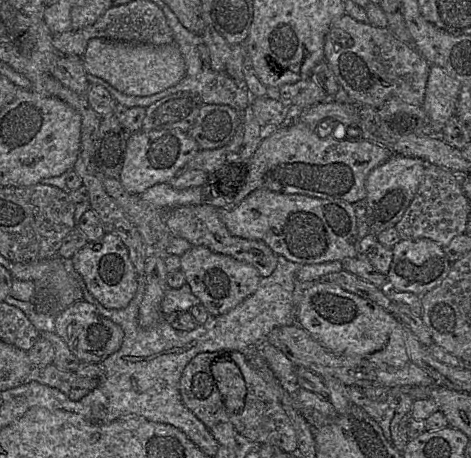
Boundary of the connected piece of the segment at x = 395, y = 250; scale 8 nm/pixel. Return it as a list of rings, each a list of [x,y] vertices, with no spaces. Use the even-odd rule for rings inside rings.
[[[401,239],[392,248],[392,253],[393,258],[386,281],[396,291],[412,292],[421,296],[440,285],[449,272],[451,262],[443,248],[431,239]]]

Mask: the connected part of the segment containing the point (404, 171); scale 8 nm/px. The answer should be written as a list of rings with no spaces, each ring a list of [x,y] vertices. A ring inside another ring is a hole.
[[[393,154],[388,160],[369,172],[366,177],[366,215],[373,235],[394,227],[413,199],[424,175],[427,163],[420,158]]]

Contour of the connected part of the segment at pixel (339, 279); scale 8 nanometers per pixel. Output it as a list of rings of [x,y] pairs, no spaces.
[[[344,269],[339,272],[327,274],[318,282],[337,285],[348,292],[376,303],[390,312],[392,301],[383,292],[381,287],[377,287]]]

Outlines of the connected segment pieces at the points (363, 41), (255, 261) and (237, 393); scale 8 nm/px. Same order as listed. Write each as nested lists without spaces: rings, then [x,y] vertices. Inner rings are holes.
[[[347,14],[342,15],[331,24],[325,36],[324,60],[347,94],[348,102],[378,108],[390,98],[396,97],[411,105],[423,104],[431,64],[414,46],[397,39],[387,27],[375,27],[370,23],[359,22]]]
[[[186,205],[162,211],[164,223],[172,237],[187,240],[192,246],[203,246],[214,253],[230,256],[238,261],[254,266],[260,276],[270,276],[277,266],[277,255],[261,240],[249,240],[229,233],[221,221],[218,209],[208,205]]]
[[[220,357],[211,364],[211,372],[222,395],[226,412],[240,412],[244,406],[247,389],[239,367],[233,361]]]

